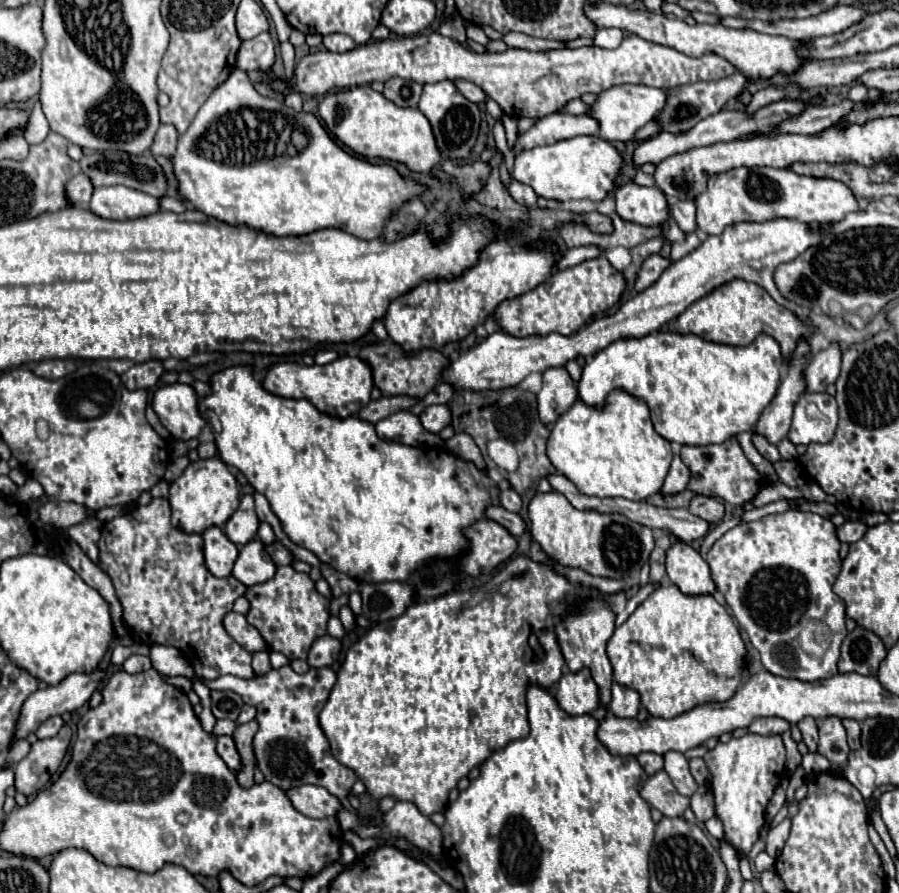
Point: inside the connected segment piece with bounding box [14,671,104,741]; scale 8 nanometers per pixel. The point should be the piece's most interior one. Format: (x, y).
(74, 691)

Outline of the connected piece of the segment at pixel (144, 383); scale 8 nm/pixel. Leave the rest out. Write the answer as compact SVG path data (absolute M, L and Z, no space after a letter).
M150 359L150 361L146 361L146 363L138 363L138 365L130 367L130 369L124 371L120 377L122 377L122 383L124 383L130 391L134 391L134 389L150 389L150 387L154 387L162 373L164 373L162 361Z

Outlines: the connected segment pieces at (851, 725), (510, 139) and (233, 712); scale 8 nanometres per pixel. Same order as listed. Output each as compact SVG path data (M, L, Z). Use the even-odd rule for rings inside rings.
M842 719L842 725L846 725L850 749L858 749L860 747L860 723L858 721L850 721L850 719Z
M504 114L502 116L503 125L506 132L506 139L509 149L511 149L517 140L517 124L518 119L516 117L510 117Z
M212 691L212 713L216 719L236 721L244 703L234 691Z

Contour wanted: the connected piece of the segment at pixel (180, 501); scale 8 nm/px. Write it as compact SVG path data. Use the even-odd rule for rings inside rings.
M220 457L198 459L190 463L184 473L170 485L172 525L188 533L202 533L208 527L222 527L238 509L238 503L238 481Z

